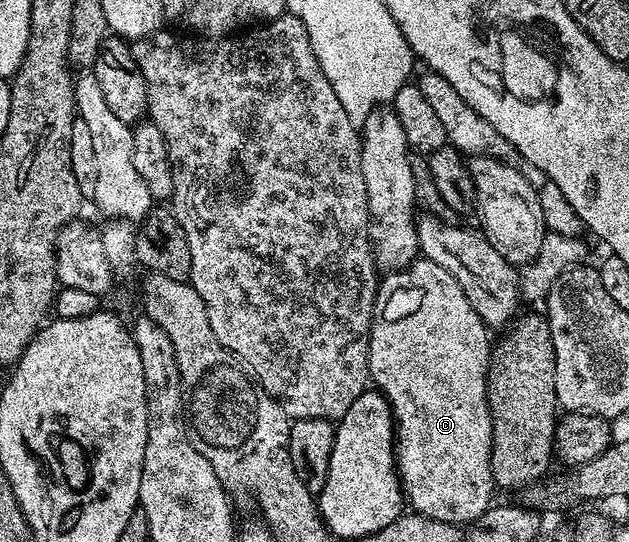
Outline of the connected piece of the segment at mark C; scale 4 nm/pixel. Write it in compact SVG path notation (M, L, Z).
M417 258L407 267L391 270L380 279L379 290L375 294L375 309L371 319L371 341L369 342L369 370L367 375L370 383L389 402L391 415L395 418L395 463L399 469L399 482L403 485L403 494L408 505L411 504L416 513L427 516L430 520L445 522L456 526L466 526L472 520L481 518L485 510L492 507L491 492L493 493L493 481L491 479L491 439L493 438L493 426L491 425L491 411L487 405L487 371L491 365L492 337L487 337L488 325L469 306L469 298L465 298L465 290L445 270L445 266L437 266L437 262L426 258Z

